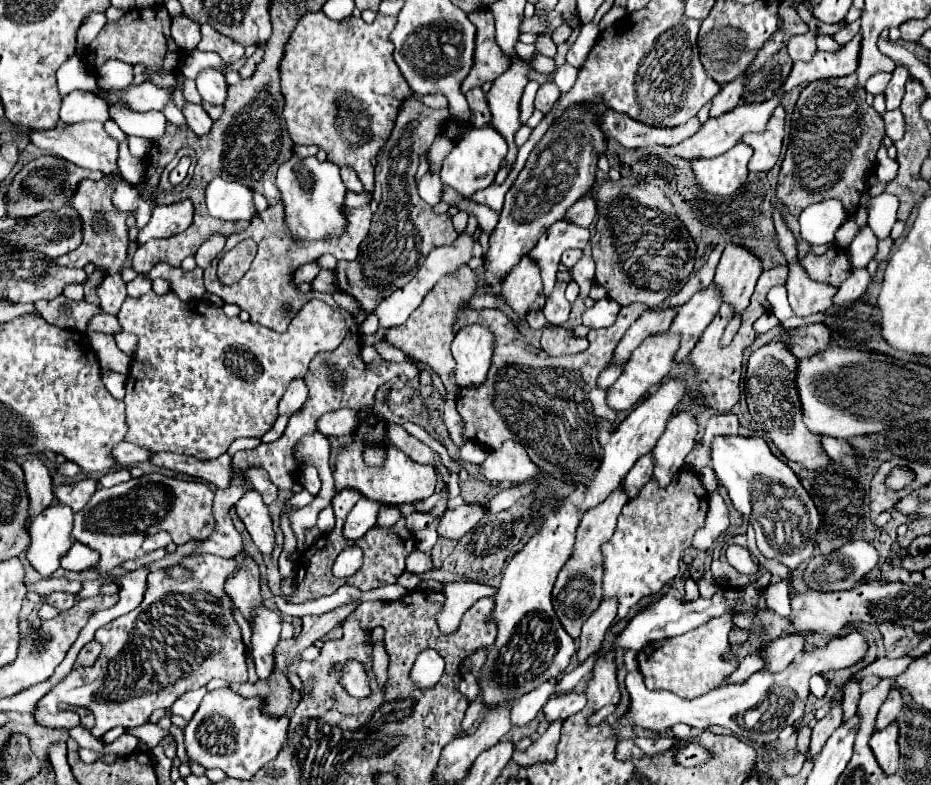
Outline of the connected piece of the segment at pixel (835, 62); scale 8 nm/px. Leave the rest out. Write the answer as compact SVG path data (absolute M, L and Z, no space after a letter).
M860 34L854 36L838 52L816 52L810 62L794 62L794 66L780 90L790 92L794 86L804 84L804 82L848 76L856 70L858 52L860 52Z

